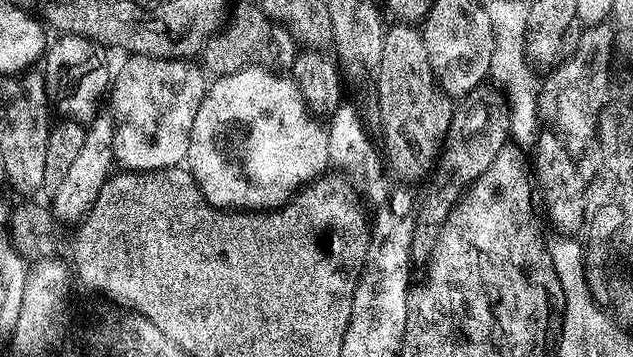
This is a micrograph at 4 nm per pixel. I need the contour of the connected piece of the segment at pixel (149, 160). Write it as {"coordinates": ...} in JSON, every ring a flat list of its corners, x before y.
{"coordinates":[[131,55,126,60,109,89,109,112,115,121,115,161,133,173,182,166,197,107,201,107,201,99,207,94,208,74,191,59]]}

